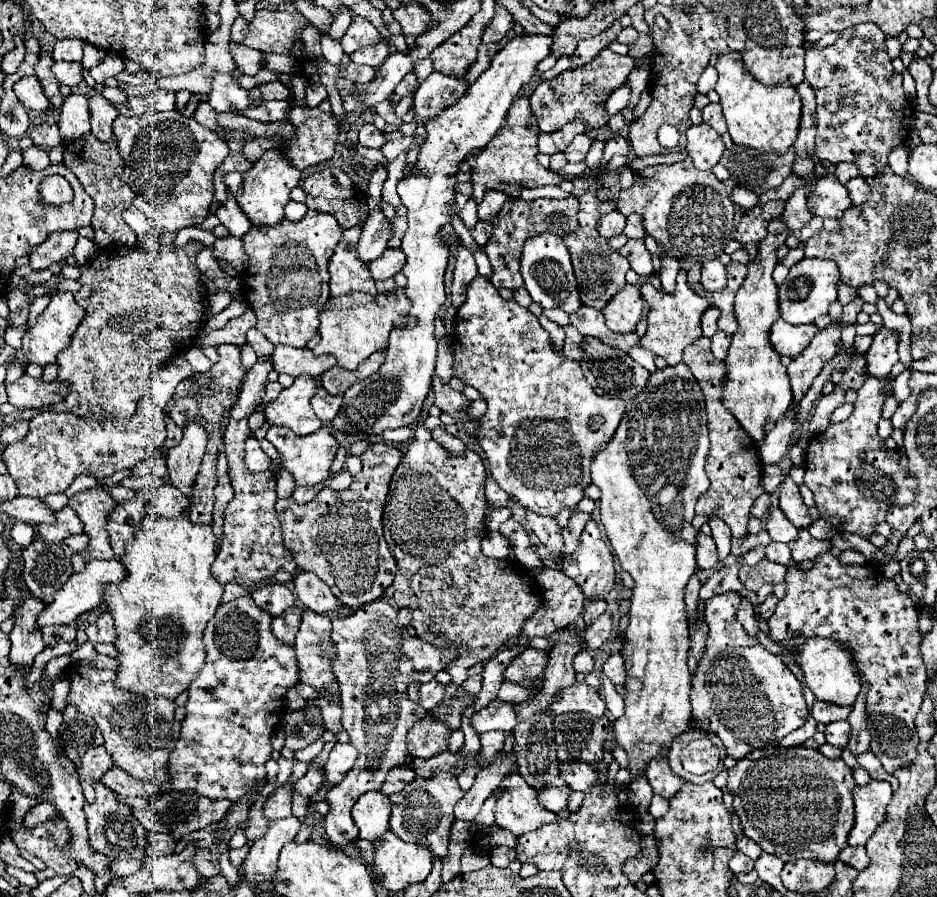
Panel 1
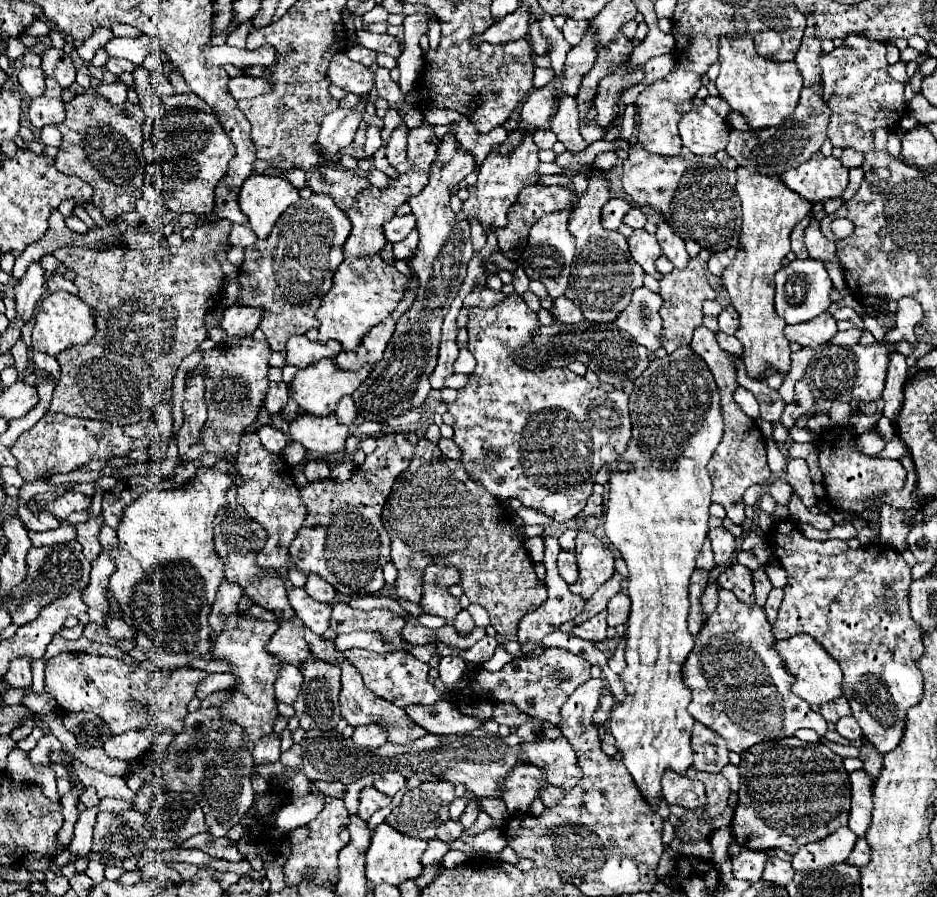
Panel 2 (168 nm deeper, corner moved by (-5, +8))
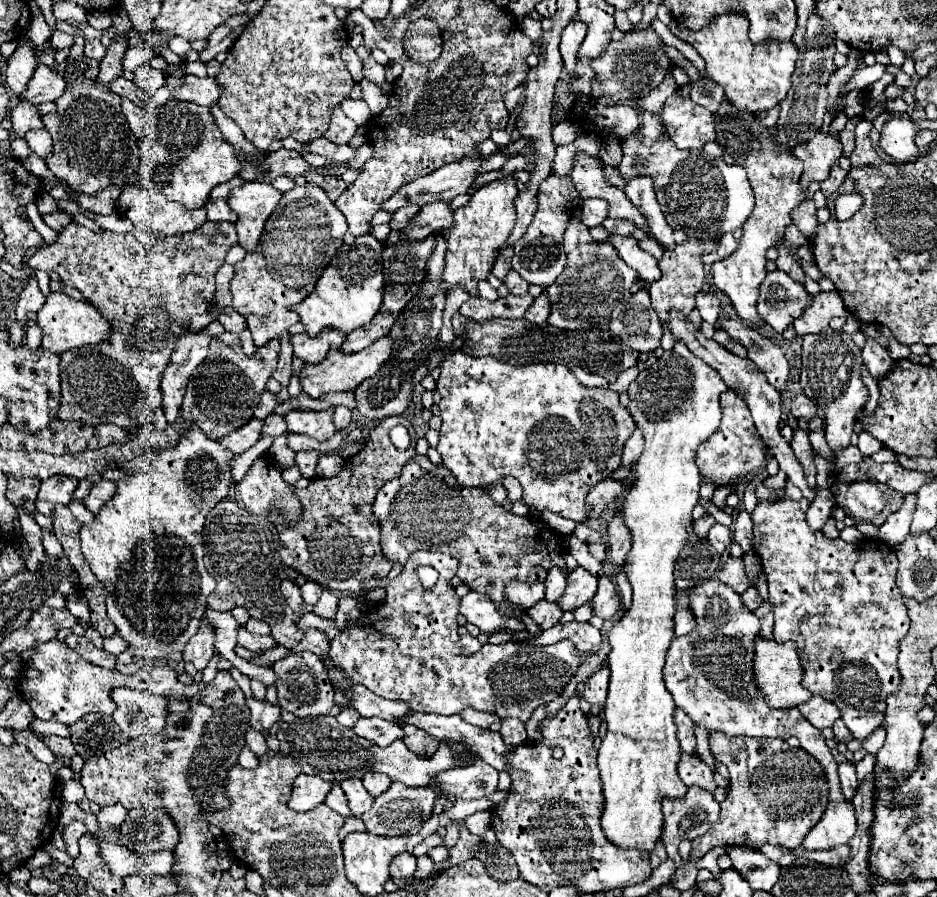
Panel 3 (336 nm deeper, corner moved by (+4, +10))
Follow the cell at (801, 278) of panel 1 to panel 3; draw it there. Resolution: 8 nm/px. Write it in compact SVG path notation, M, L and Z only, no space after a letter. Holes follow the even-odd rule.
M774 270L766 274L760 286L758 314L768 326L782 334L808 306L808 300L810 294L802 284L794 282L786 272Z

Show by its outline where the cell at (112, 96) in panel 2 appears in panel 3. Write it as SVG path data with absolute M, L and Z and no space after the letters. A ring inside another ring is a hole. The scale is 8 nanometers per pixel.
M118 38L114 40L108 50L106 50L106 56L100 60L100 74L98 74L98 82L102 86L108 86L112 80L120 78L124 68L122 68L122 58L124 58L124 52L128 50L128 40L126 38Z

